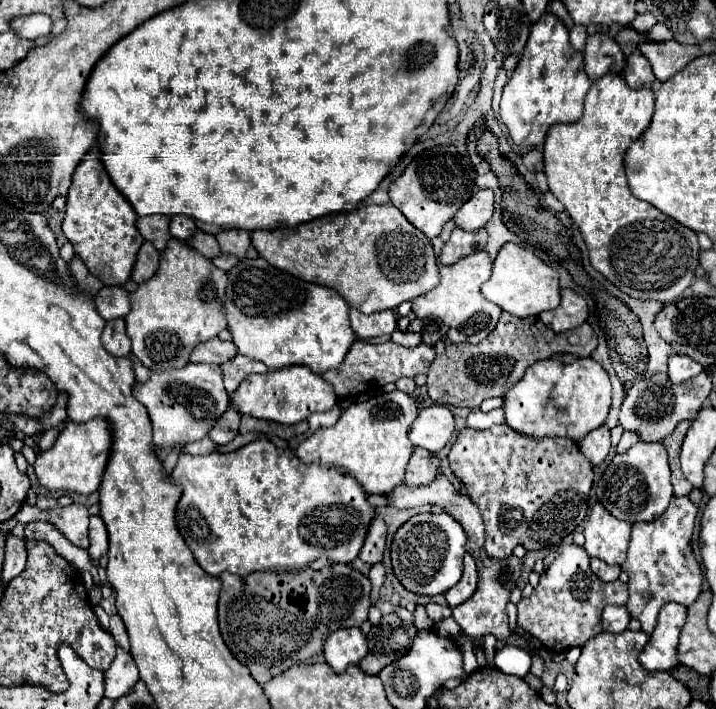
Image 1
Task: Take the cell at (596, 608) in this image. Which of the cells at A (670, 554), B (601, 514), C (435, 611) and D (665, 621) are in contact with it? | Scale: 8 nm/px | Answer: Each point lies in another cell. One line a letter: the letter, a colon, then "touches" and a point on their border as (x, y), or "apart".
A: touches (627, 594)
B: touches (586, 551)
C: apart
D: apart

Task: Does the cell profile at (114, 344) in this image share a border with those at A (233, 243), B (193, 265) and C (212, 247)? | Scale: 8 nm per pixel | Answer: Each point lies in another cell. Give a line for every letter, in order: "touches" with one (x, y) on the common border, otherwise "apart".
A: apart
B: touches (128, 336)
C: apart

